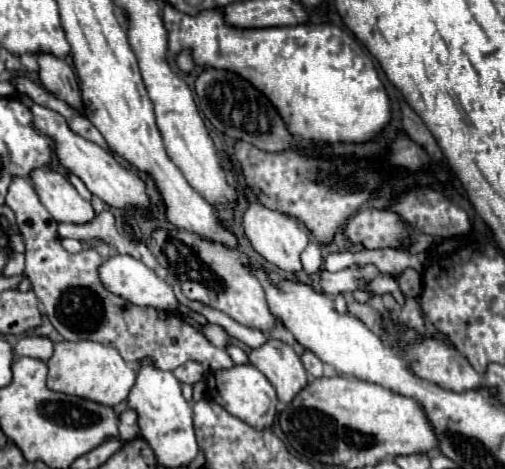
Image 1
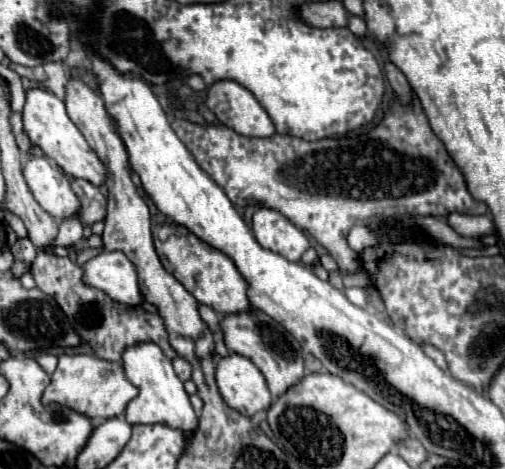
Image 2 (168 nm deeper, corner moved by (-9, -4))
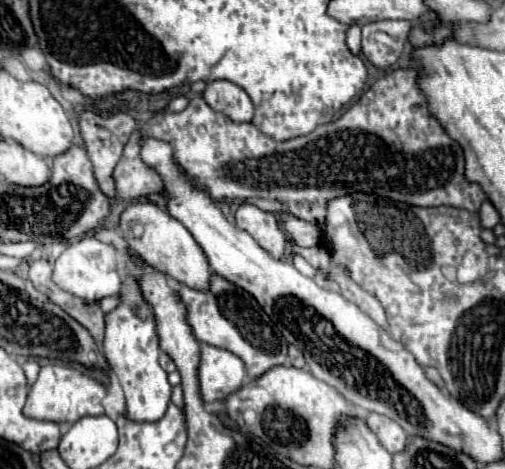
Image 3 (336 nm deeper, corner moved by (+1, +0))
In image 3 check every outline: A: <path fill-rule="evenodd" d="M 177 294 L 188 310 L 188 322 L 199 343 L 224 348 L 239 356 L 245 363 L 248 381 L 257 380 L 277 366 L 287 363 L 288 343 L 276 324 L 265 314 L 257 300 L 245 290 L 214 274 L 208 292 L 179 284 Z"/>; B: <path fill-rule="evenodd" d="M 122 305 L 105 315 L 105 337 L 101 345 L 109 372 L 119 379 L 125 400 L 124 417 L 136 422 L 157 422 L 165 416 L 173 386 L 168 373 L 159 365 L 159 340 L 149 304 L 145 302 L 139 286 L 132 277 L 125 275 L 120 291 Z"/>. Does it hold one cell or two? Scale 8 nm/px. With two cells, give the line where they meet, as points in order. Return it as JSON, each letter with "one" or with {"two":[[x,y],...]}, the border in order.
{"A":"one","B":"one"}

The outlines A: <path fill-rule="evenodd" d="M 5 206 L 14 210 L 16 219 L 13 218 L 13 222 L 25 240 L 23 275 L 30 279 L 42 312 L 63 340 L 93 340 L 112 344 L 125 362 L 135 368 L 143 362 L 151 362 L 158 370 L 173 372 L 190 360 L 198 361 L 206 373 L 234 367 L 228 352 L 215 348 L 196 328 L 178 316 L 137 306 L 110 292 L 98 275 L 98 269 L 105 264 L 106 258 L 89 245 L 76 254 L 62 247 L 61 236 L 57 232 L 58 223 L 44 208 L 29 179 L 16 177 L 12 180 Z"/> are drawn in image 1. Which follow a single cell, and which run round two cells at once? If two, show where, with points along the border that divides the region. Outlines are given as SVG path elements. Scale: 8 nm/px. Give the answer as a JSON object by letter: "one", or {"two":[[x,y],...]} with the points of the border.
{"A":"one"}

